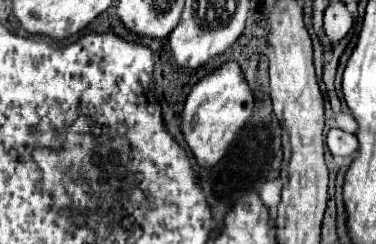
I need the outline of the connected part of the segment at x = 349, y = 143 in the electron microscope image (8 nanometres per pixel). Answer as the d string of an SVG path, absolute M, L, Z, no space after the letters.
M333 128L327 134L327 148L331 150L333 156L345 158L345 156L351 156L357 152L357 138L355 138L355 134Z

